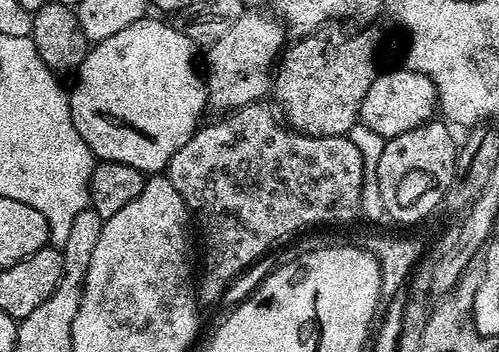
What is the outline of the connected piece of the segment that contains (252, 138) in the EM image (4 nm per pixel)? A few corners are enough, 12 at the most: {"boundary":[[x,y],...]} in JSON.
{"boundary":[[268,104],[201,125],[166,167],[212,302],[275,242],[360,214],[346,136]]}

